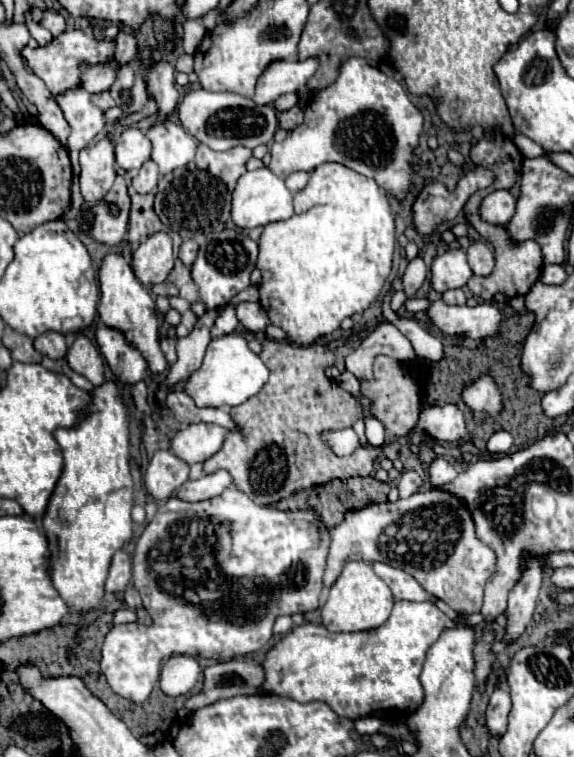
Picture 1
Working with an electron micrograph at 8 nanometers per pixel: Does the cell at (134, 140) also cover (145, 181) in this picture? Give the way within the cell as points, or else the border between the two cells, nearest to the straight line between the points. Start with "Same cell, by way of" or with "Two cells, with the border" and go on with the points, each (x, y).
Two cells, with the border (132, 173), (133, 171), (139, 170), (143, 166), (143, 163), (146, 163), (148, 160), (151, 160)

